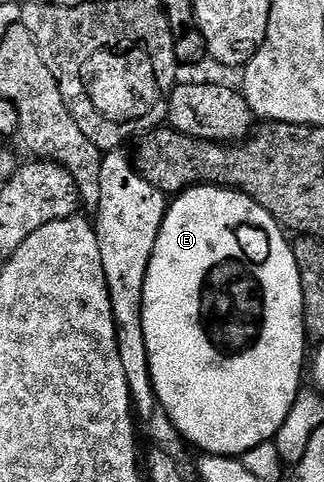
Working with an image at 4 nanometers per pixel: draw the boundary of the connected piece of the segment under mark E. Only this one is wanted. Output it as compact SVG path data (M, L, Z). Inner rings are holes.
M195 185L186 189L169 204L168 214L154 243L154 255L146 271L144 284L144 306L142 307L142 327L146 335L148 362L152 372L152 386L156 389L159 408L168 412L172 425L192 445L200 448L201 454L213 453L219 457L243 458L246 451L262 443L273 440L276 432L286 421L290 409L294 407L301 393L300 376L306 373L306 353L304 357L304 300L302 299L302 279L298 275L298 263L294 263L294 251L285 230L254 199L235 189L220 189L216 185Z

